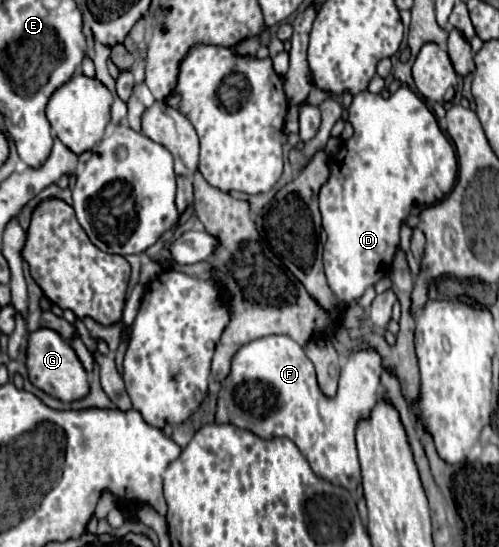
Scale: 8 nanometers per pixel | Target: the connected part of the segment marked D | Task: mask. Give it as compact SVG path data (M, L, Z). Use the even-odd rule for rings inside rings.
M400 87L388 99L370 91L356 93L350 105L350 123L354 125L354 137L348 141L350 155L346 147L342 147L332 157L328 181L320 187L318 195L322 227L328 237L322 257L324 271L334 297L342 303L358 301L370 285L376 285L384 275L388 275L396 251L400 249L400 229L410 215L412 203L418 201L422 205L432 205L444 199L456 181L454 147L440 131L436 117L424 101L408 87ZM362 139L368 141L366 147L360 143Z

